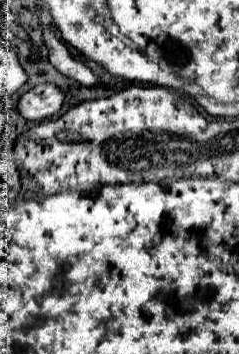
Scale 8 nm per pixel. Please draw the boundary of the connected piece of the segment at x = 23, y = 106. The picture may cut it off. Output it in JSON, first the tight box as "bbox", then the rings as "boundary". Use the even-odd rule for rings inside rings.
{"bbox":[18,83,64,121],"boundary":[[[42,83],[26,91],[20,101],[18,101],[18,111],[24,119],[40,121],[40,119],[50,119],[58,117],[64,107],[64,93],[52,85],[52,83]]]}

